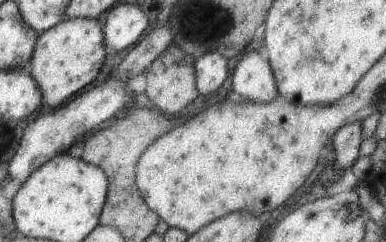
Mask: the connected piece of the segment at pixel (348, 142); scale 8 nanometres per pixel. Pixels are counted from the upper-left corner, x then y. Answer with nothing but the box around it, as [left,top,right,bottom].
[332,123,361,171]

